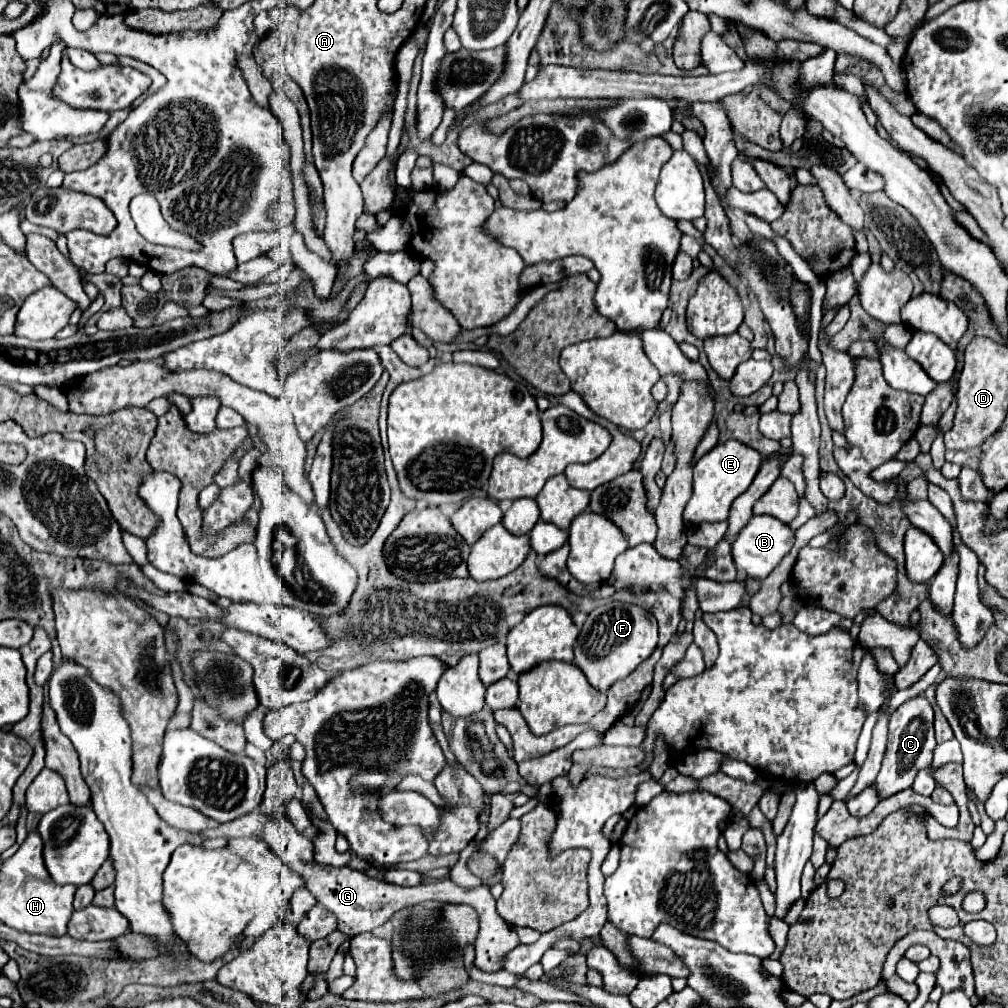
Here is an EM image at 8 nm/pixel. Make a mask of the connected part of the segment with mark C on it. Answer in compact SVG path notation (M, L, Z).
M917 696L907 700L897 708L897 712L889 718L889 736L887 736L887 750L883 758L883 766L879 770L879 778L875 780L875 788L879 800L885 800L905 788L909 788L919 770L931 766L935 748L935 734L933 734L933 708L925 696Z

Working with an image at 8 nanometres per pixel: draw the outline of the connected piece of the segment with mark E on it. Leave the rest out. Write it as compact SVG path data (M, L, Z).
M727 440L723 444L717 444L693 468L693 494L685 506L683 522L701 524L701 522L727 520L733 500L751 486L761 462L763 462L763 456L743 442Z

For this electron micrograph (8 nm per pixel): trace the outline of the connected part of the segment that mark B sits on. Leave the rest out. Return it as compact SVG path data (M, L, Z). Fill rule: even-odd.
M753 516L749 520L749 524L731 542L733 562L739 572L747 574L749 578L761 580L761 578L767 578L767 574L771 574L771 570L781 562L781 558L791 550L793 542L795 542L793 530L789 526L785 526L783 522L779 522L777 518Z

